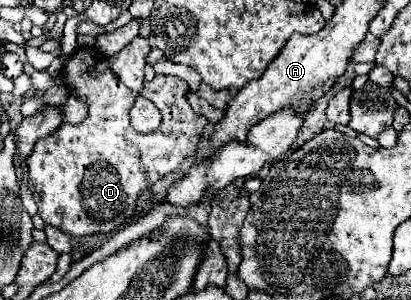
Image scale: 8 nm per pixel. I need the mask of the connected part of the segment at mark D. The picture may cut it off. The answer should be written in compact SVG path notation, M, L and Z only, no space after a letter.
M79 47L65 63L61 71L61 83L87 105L87 119L79 125L63 123L55 133L39 139L35 143L33 153L27 157L29 167L29 187L33 191L33 199L39 207L39 215L47 225L61 229L67 235L95 235L109 233L119 229L133 215L137 207L137 199L145 189L149 189L155 181L175 171L189 155L195 153L203 127L207 119L197 115L185 99L187 83L179 77L171 75L155 75L155 79L147 81L141 95L157 105L163 115L161 127L151 135L139 135L129 125L129 109L135 103L135 93L131 93L111 71L109 59L95 47Z

